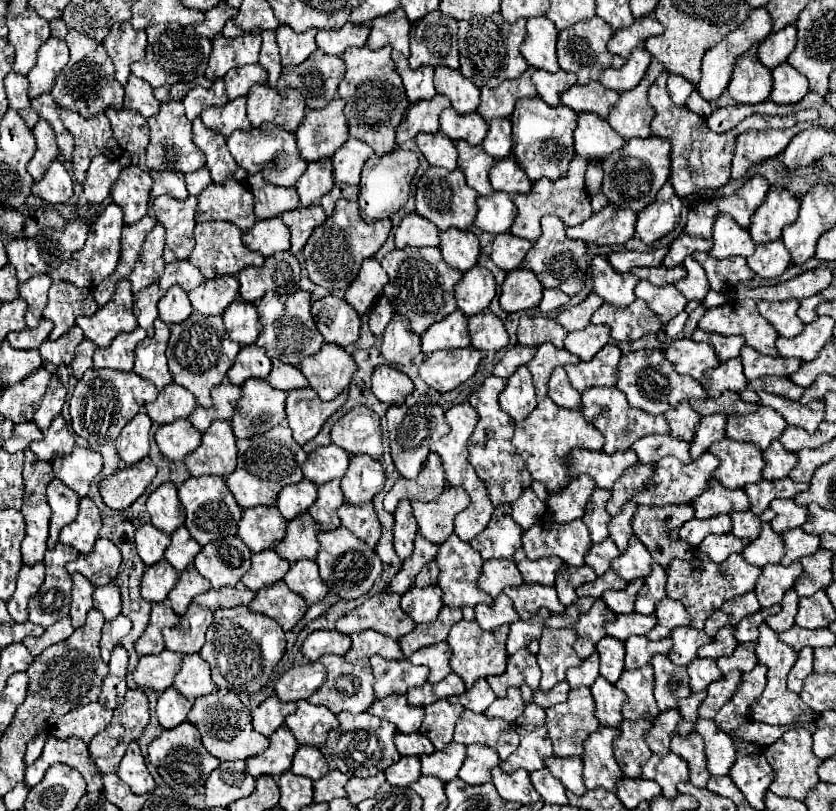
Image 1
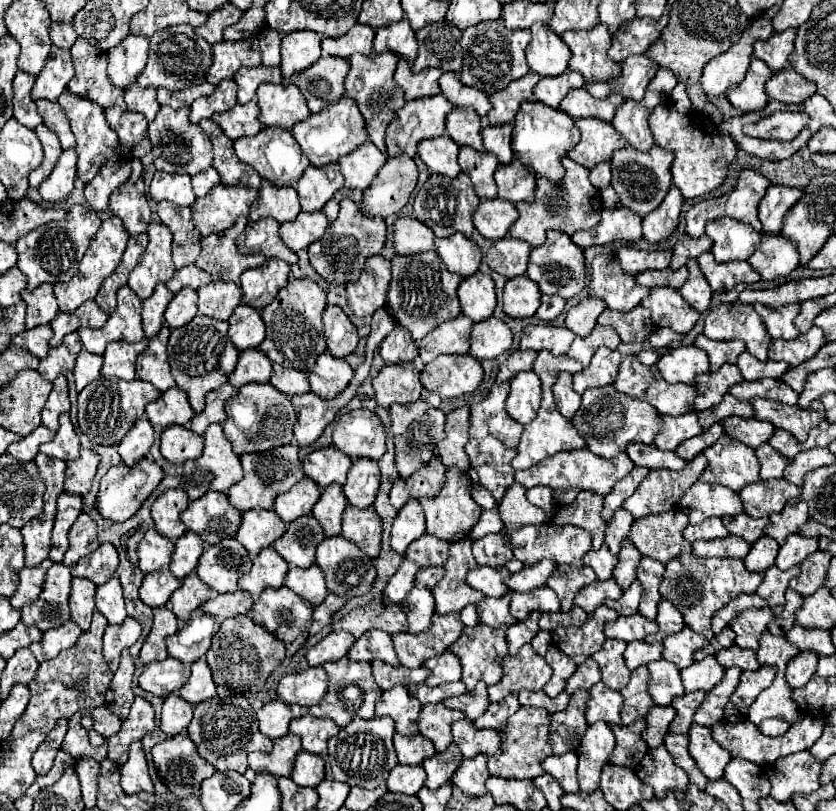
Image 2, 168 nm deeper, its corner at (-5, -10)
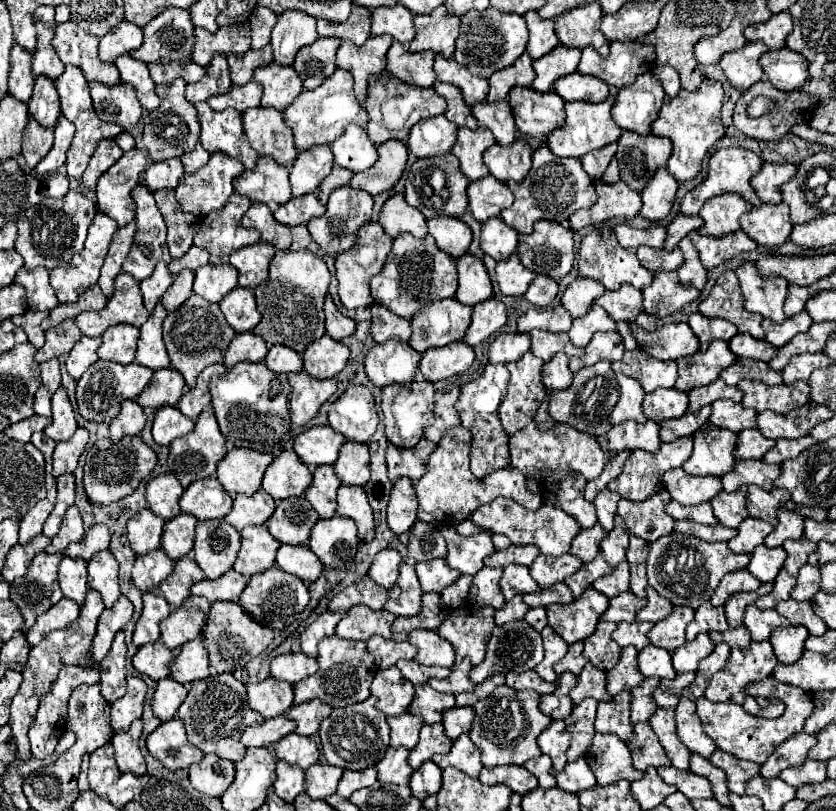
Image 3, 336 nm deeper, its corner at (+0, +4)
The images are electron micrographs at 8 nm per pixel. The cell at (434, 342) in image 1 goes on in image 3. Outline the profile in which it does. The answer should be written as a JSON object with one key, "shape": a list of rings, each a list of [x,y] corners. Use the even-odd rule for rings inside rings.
{"shape":[[[443,298],[427,302],[413,318],[413,334],[409,344],[417,352],[425,352],[429,346],[441,348],[451,342],[459,342],[471,320],[471,306],[461,304],[457,298]]]}

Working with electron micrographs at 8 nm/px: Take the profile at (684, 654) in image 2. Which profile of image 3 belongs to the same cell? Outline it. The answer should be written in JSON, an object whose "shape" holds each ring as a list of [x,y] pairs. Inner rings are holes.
{"shape":[[[675,606],[673,612],[665,620],[657,622],[649,630],[647,638],[651,640],[653,646],[659,646],[659,648],[673,652],[685,644],[685,628],[691,620],[693,620],[693,608]]]}

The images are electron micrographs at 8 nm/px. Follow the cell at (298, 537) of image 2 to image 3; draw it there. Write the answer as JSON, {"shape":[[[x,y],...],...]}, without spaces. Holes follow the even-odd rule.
{"shape":[[[305,496],[285,498],[277,504],[273,516],[267,520],[267,528],[279,542],[305,544],[317,520],[319,516]]]}

